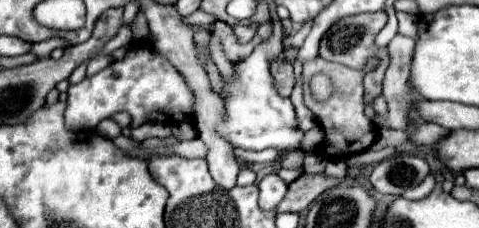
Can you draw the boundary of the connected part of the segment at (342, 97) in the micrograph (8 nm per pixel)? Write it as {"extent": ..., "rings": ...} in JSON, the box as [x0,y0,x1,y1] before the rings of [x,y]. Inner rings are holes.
{"extent":[302,57,380,157],"rings":[[[322,57],[304,63],[304,71],[302,71],[302,79],[304,79],[304,83],[302,83],[302,89],[304,89],[304,105],[316,115],[318,123],[322,125],[322,129],[326,133],[324,135],[324,141],[326,141],[326,153],[328,153],[328,157],[334,157],[334,155],[336,157],[354,155],[360,149],[364,151],[364,149],[368,149],[374,143],[374,139],[376,139],[374,125],[364,115],[364,99],[362,99],[364,87],[362,87],[362,79],[364,79],[364,75],[368,71],[372,71],[374,67],[378,67],[378,63],[380,63],[380,59],[370,59],[370,63],[364,69],[350,69],[350,67],[340,65],[340,63],[330,63],[330,61],[322,59]],[[316,73],[330,75],[332,81],[334,81],[334,87],[336,87],[336,93],[328,101],[324,101],[324,103],[314,101],[312,95],[310,95],[310,91],[308,91],[308,81]]]}

